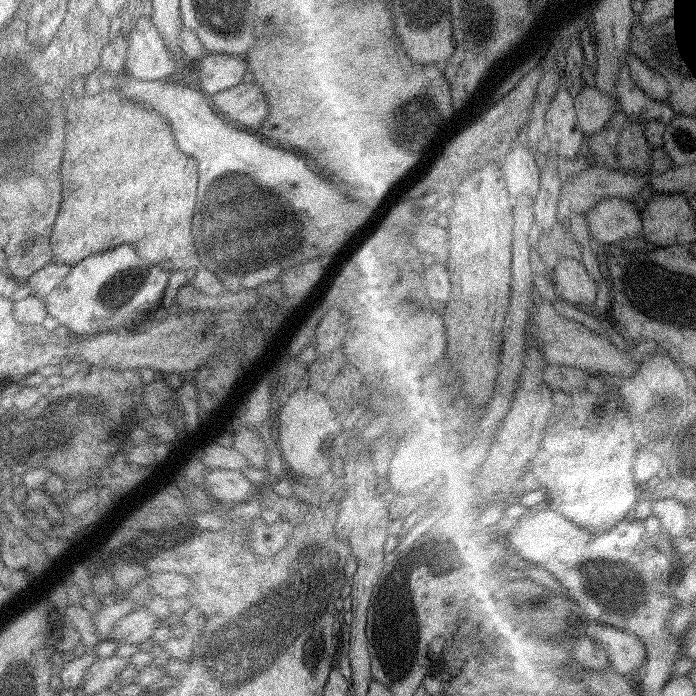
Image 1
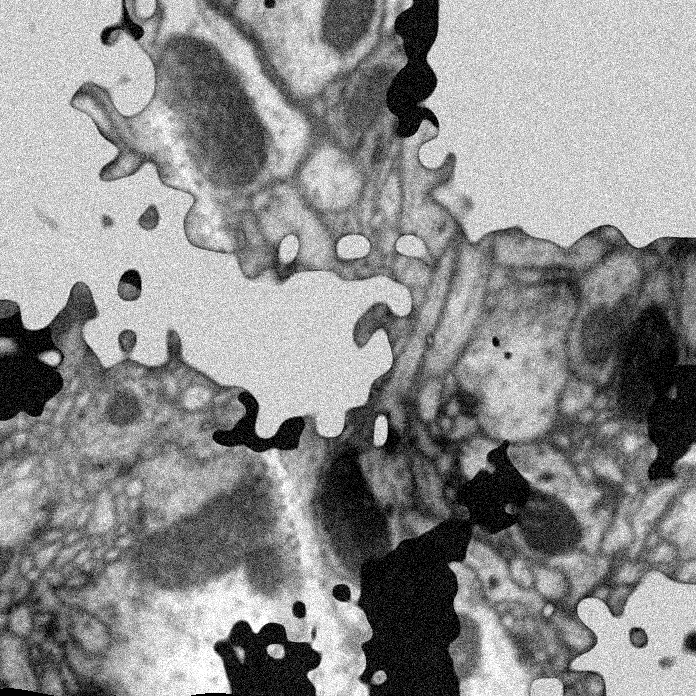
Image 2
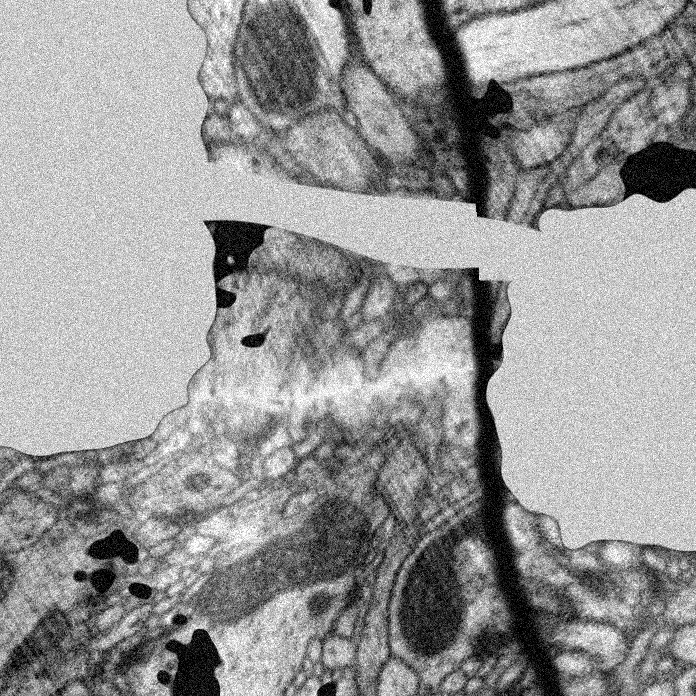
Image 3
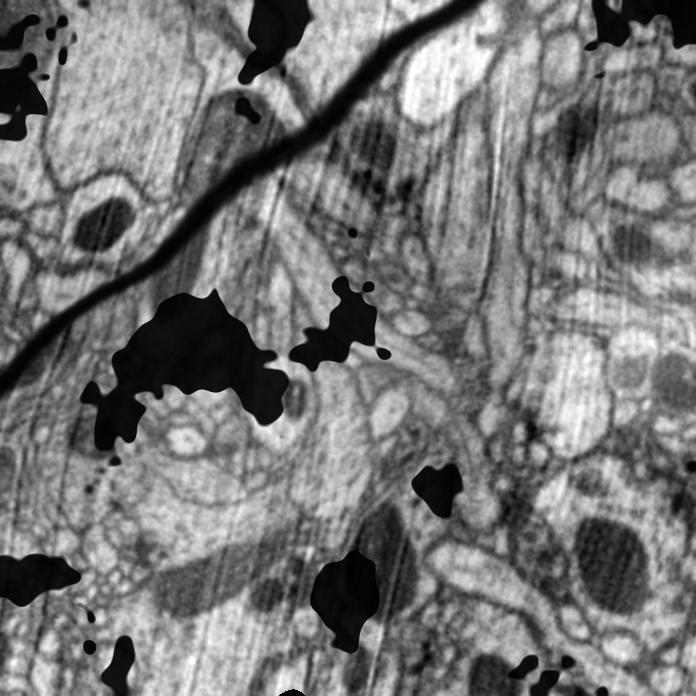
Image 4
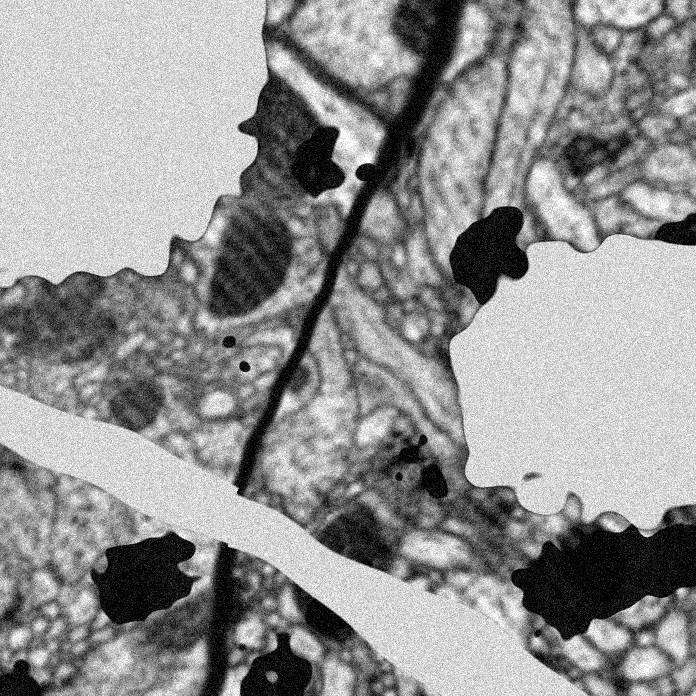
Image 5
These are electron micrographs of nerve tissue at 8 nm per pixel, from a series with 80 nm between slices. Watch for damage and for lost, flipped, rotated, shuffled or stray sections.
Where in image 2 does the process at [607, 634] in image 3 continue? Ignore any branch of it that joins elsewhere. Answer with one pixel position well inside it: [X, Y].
[550, 584]

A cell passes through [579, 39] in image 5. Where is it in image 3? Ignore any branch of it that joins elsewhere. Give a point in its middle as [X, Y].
[631, 125]

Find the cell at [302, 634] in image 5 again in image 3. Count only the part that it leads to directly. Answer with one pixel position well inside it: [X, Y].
[397, 686]

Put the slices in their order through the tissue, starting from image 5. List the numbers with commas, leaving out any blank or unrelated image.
5, 4, 2, 1, 3

